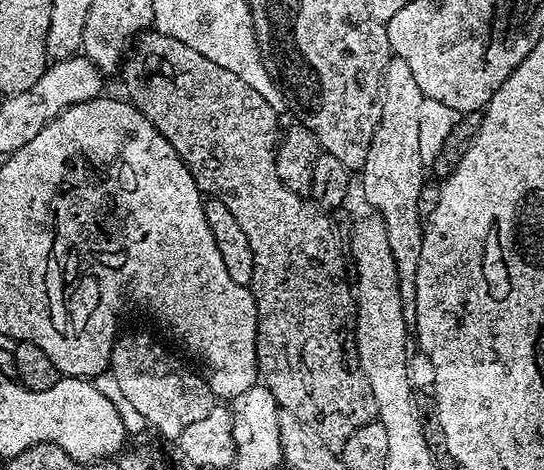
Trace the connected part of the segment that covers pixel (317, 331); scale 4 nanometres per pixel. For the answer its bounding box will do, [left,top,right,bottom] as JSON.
[120,28,377,452]

